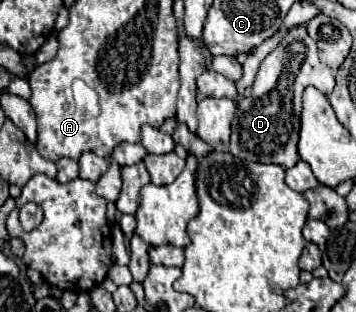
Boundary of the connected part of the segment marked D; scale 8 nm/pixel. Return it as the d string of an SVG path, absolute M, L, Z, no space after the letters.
M297 25L289 29L281 43L263 59L249 99L245 97L239 101L233 119L229 153L253 163L275 163L281 167L293 167L299 161L297 141L301 95L309 85L329 95L335 87L335 77L333 71L319 61L317 45L309 37L307 27Z

